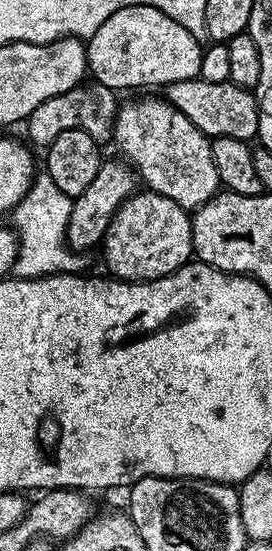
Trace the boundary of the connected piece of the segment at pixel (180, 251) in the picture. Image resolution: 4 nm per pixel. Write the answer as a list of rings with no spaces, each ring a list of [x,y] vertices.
[[[136,191],[117,210],[101,242],[106,272],[120,281],[156,281],[192,260],[192,214],[173,199],[150,191]]]

